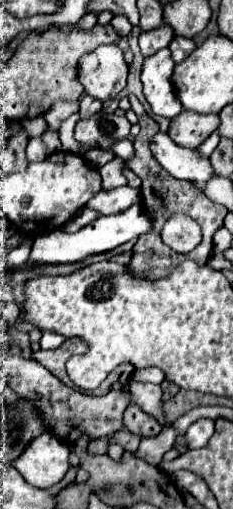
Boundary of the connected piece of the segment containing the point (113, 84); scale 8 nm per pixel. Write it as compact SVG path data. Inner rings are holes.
M101 46L81 56L79 82L89 96L107 102L125 88L127 70L129 66L119 46Z

